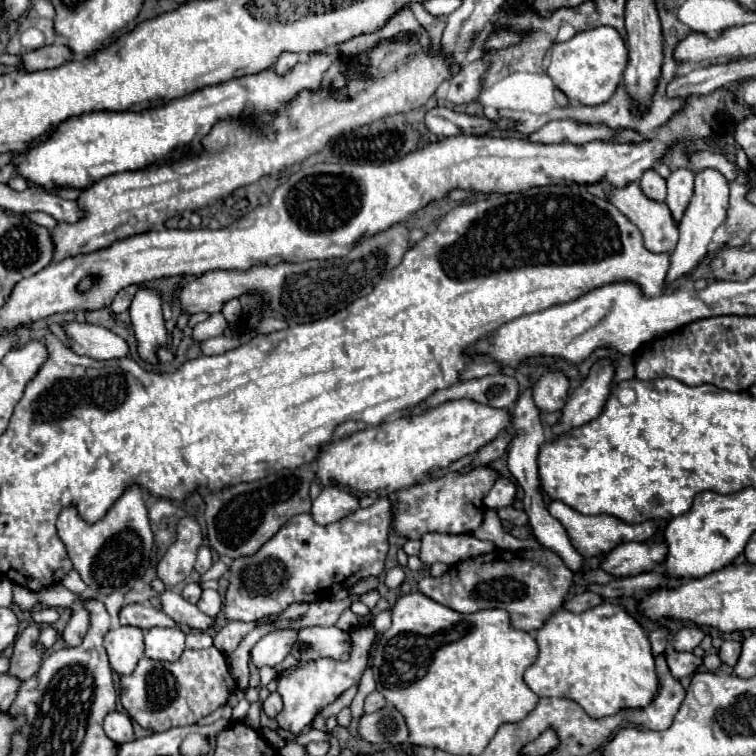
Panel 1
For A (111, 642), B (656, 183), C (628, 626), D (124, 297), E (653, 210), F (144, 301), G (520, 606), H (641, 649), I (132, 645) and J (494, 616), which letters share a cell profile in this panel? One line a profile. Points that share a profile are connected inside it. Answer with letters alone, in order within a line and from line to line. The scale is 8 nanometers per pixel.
A I
B
C H
D
E
F
G
J

